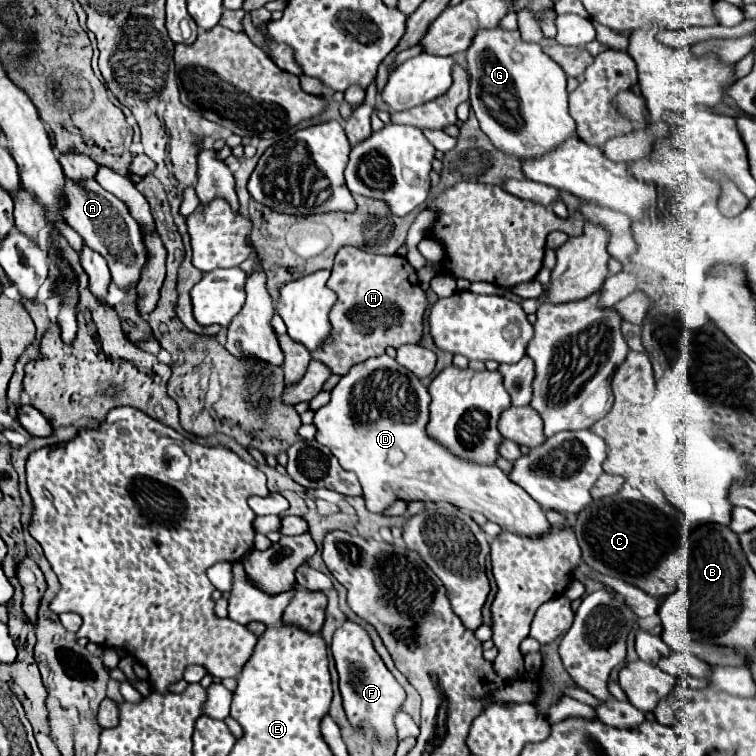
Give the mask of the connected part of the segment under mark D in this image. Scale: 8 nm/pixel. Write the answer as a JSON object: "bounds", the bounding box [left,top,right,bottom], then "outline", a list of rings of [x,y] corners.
{"bounds":[314,354,552,536],"outline":[[[388,354],[352,366],[330,396],[330,402],[314,412],[316,440],[338,458],[344,470],[358,476],[366,510],[384,512],[396,500],[448,502],[466,512],[480,512],[520,536],[546,536],[552,530],[540,504],[510,482],[498,466],[458,460],[426,434],[428,388]]]}

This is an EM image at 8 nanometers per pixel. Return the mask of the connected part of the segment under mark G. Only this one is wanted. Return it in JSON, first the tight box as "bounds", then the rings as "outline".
{"bounds":[466,28,576,158],"outline":[[[480,28],[466,50],[466,62],[472,110],[498,150],[516,158],[536,158],[576,132],[576,122],[568,112],[566,74],[542,52],[540,44],[522,40],[518,30]]]}

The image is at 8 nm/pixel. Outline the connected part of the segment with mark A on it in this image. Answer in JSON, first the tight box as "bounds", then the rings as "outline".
{"bounds":[64,178,146,286],"outline":[[[64,178],[64,184],[68,184],[68,208],[64,208],[64,220],[68,220],[68,224],[82,236],[86,246],[106,258],[112,282],[116,286],[136,286],[146,264],[146,248],[142,242],[140,226],[136,224],[136,220],[132,220],[128,206],[108,190],[100,188],[96,180],[82,180],[80,184],[74,184],[72,180]]]}

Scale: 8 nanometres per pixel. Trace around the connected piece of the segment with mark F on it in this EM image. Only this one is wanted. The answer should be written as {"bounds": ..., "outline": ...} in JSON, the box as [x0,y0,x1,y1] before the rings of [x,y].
{"bounds":[330,620,406,742],"outline":[[[350,620],[340,624],[334,632],[330,648],[332,648],[332,656],[340,676],[340,692],[342,692],[348,720],[352,722],[352,726],[364,726],[368,722],[374,736],[382,742],[388,742],[390,736],[396,736],[394,714],[398,712],[398,708],[402,706],[406,698],[402,686],[388,672],[388,668],[376,654],[370,636],[360,624],[354,624]]]}

